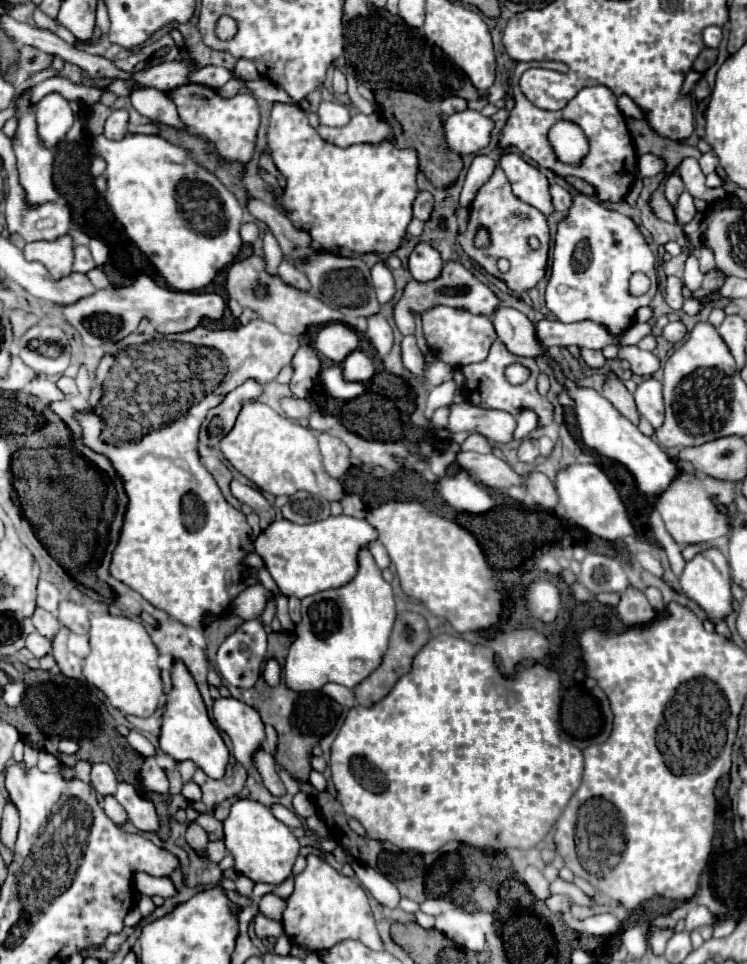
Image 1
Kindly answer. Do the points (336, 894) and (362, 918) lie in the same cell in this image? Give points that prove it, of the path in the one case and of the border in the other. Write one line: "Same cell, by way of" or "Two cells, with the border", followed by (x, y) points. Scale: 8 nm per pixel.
Same cell, by way of (340, 908)

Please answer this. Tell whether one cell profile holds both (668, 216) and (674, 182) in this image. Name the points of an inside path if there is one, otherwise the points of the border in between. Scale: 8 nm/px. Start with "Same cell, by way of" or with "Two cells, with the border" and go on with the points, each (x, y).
Two cells, with the border (665, 180), (666, 184), (664, 185), (664, 195), (667, 199), (667, 202), (669, 202), (669, 204), (674, 209)

